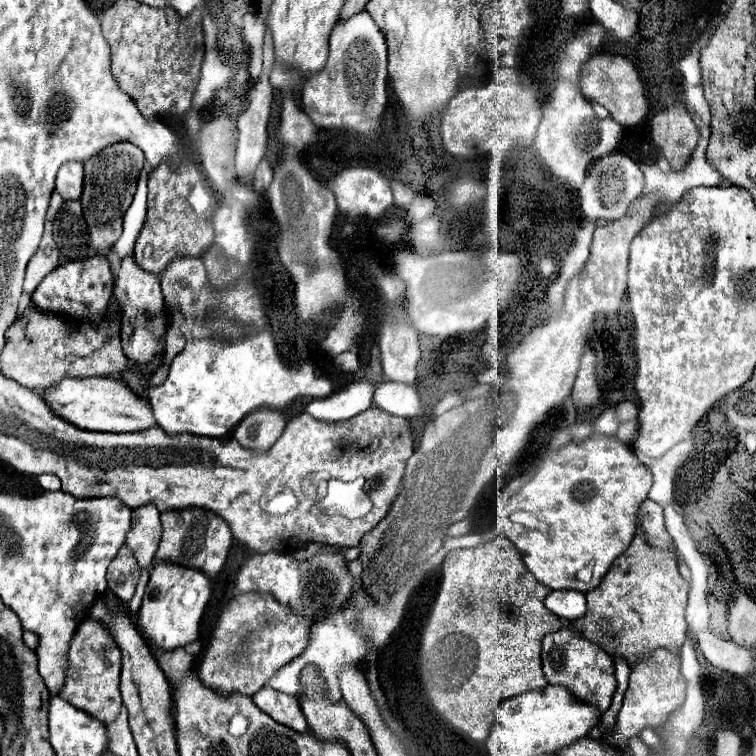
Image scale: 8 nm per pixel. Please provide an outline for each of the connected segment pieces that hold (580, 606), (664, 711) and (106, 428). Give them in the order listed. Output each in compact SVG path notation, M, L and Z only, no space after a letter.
M564 590L564 592L550 592L544 600L544 606L554 612L558 618L564 620L576 620L580 616L584 616L586 610L586 598L582 592L572 592L572 590Z
M664 648L656 650L648 660L638 662L630 672L630 686L624 694L624 704L616 716L614 728L606 730L602 740L614 750L628 752L628 742L646 726L660 726L670 712L674 712L686 696L686 680L680 676L680 658Z
M110 376L90 378L62 378L52 388L40 392L44 404L62 420L96 432L138 432L156 426L150 404L126 388L124 382Z

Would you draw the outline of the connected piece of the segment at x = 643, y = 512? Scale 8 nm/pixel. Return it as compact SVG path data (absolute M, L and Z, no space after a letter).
M644 500L640 510L638 510L638 528L644 532L644 536L648 538L648 544L652 544L654 548L660 550L676 550L674 540L670 538L670 534L666 532L664 526L664 514L662 514L662 506L652 502L652 500Z

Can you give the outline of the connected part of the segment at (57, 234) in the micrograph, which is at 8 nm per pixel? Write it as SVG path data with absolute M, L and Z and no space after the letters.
M64 202L54 220L54 240L66 260L86 260L94 254L80 202Z

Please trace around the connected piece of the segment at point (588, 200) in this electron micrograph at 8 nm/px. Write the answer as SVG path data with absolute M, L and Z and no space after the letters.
M624 154L604 156L594 164L594 168L588 172L588 176L584 180L584 186L580 188L582 212L590 222L594 222L598 218L618 220L628 210L630 202L642 194L642 186L644 186L644 176L642 176L640 166L634 160L630 160Z

